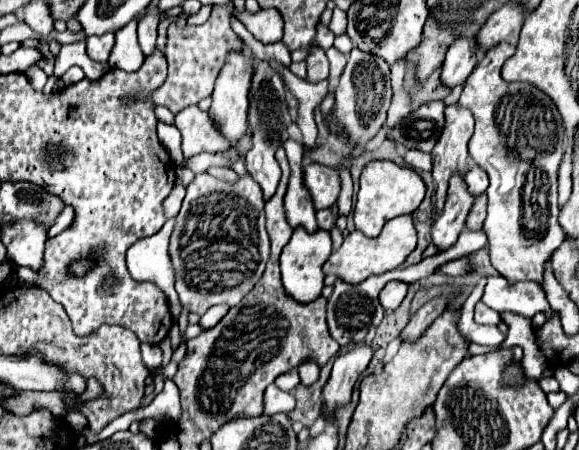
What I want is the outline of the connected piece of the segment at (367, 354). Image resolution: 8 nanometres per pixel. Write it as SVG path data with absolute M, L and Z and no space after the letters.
M357 344L349 352L341 352L335 358L331 378L327 386L323 388L323 398L325 398L325 408L331 412L351 400L351 390L361 376L361 372L367 368L367 364L373 358L373 348L367 344Z

